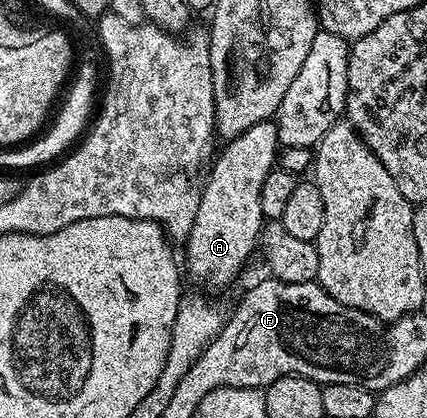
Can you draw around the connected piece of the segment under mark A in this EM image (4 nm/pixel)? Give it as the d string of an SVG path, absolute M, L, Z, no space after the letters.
M271 120L253 124L253 128L241 132L224 146L227 147L224 148L219 159L217 156L210 163L209 173L201 186L197 204L197 220L193 220L193 228L185 243L185 249L187 249L186 273L188 270L207 290L225 289L242 272L243 265L251 258L251 253L254 250L256 253L257 243L260 241L265 225L261 212L261 184L265 184L265 176L269 176L269 172L276 169L277 155L281 149L278 125Z

